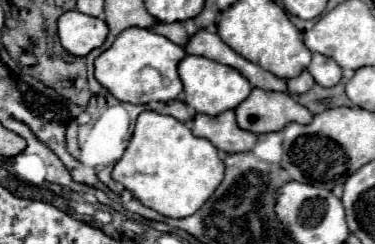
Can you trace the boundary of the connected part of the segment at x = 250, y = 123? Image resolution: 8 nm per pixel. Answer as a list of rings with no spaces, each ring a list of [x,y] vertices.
[[[253,88],[253,92],[235,108],[235,114],[237,124],[255,134],[277,132],[291,122],[307,124],[313,120],[313,114],[293,96],[261,88]]]

